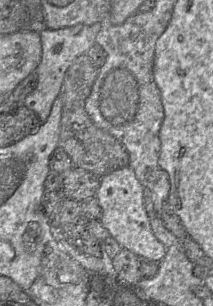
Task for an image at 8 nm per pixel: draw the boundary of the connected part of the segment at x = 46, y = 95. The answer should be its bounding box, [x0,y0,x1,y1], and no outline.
[25,22,101,123]

